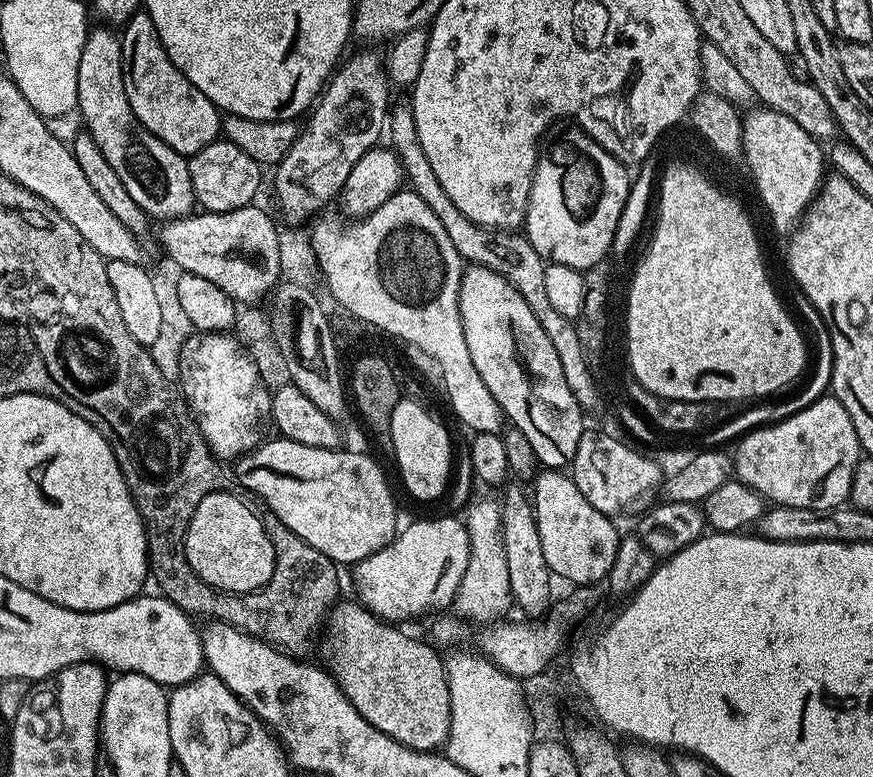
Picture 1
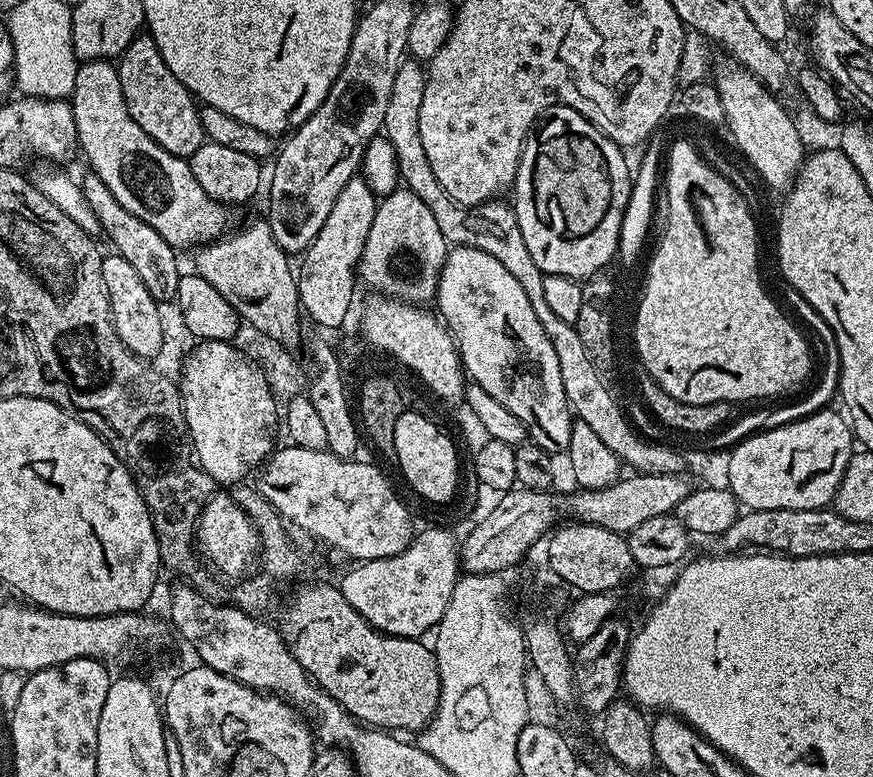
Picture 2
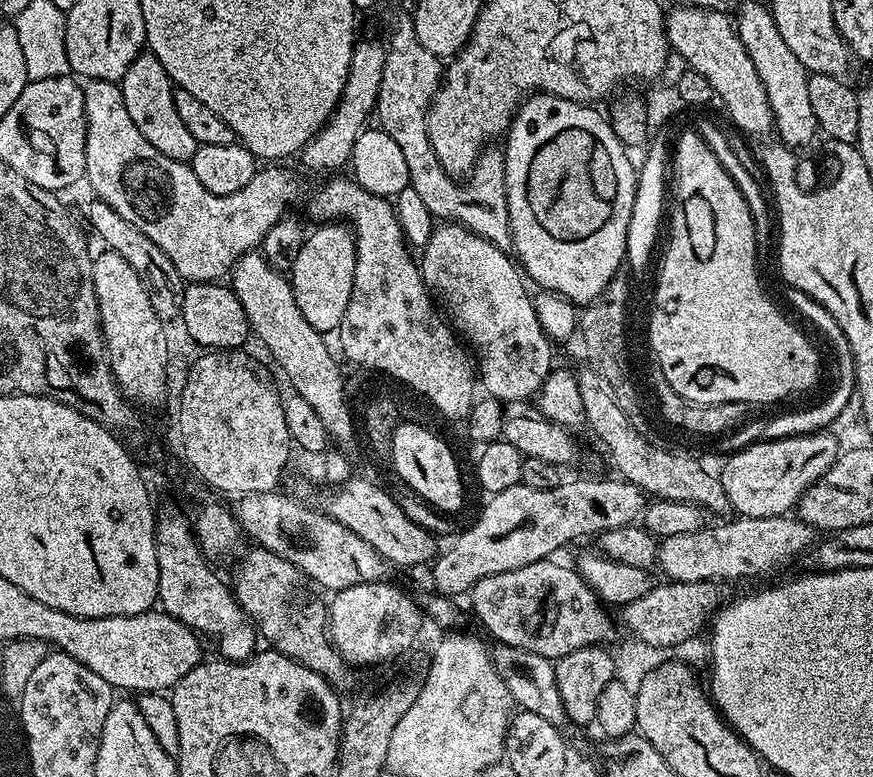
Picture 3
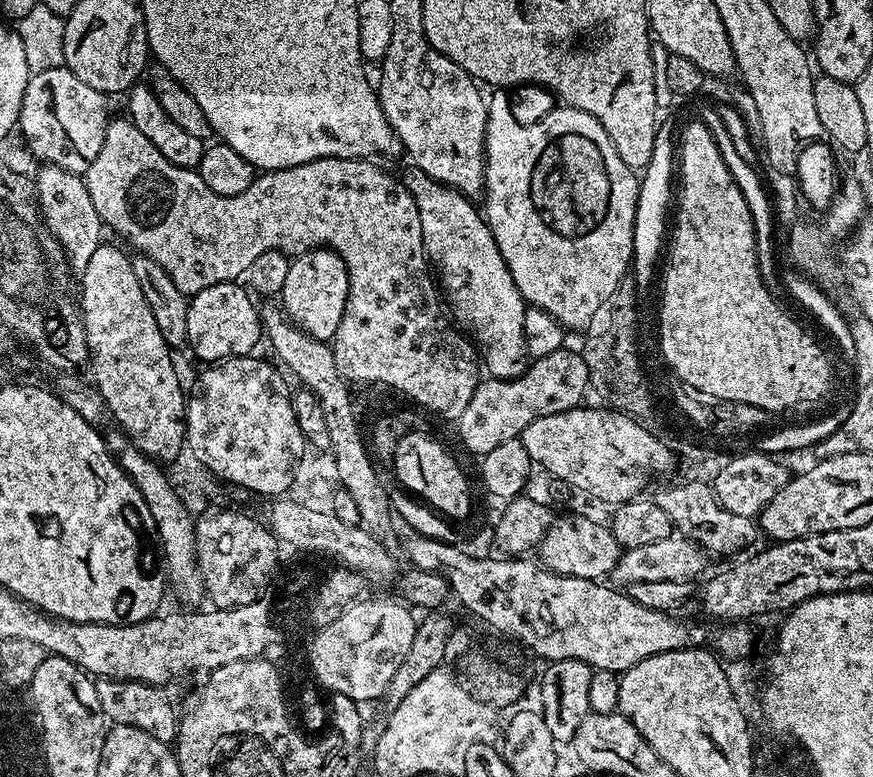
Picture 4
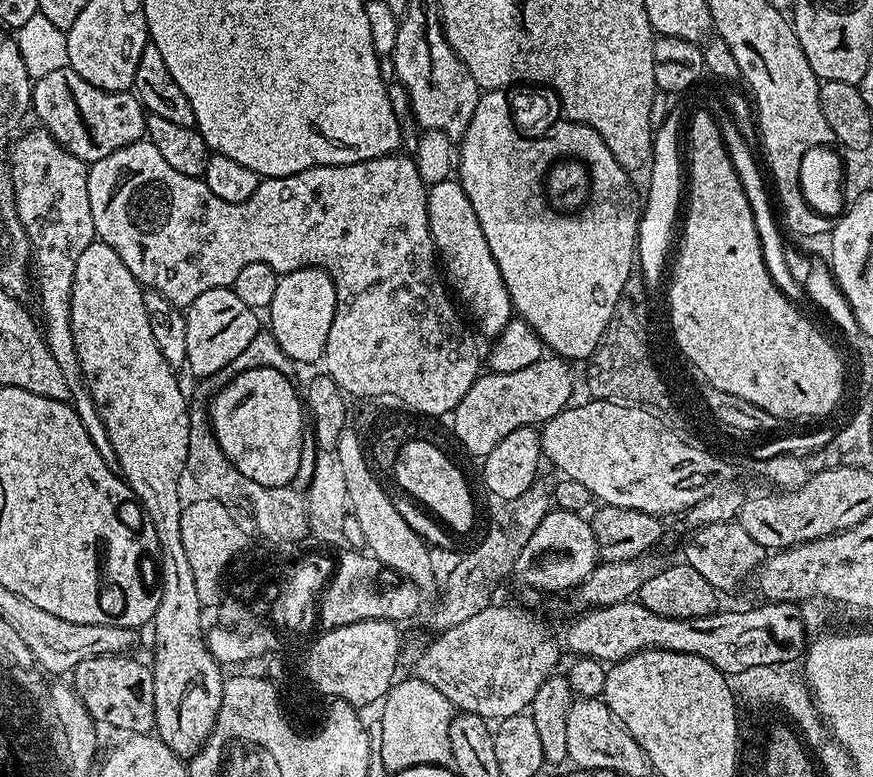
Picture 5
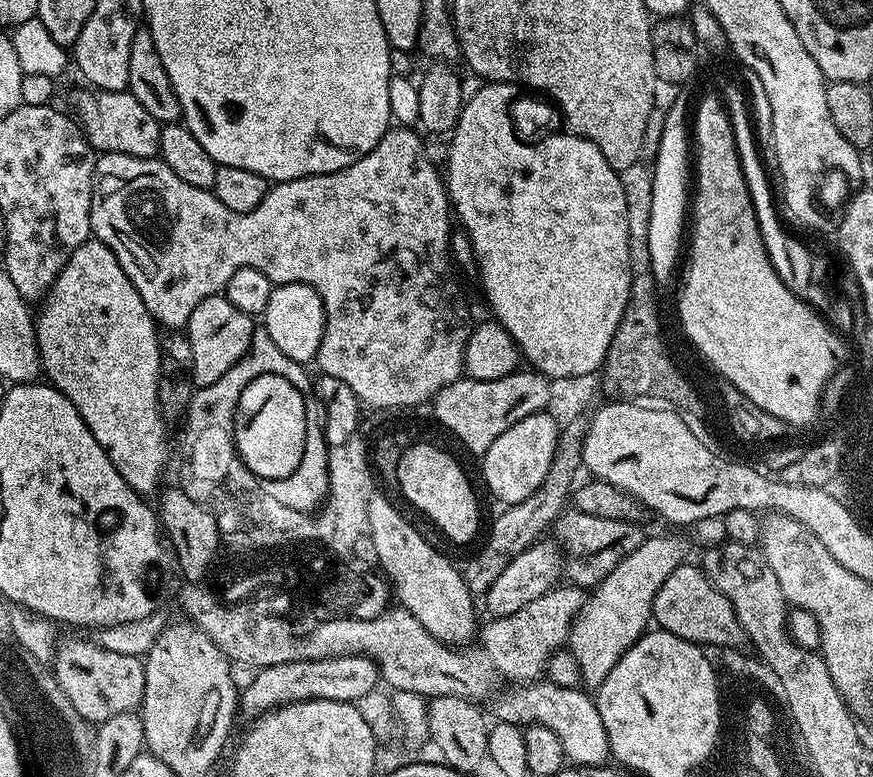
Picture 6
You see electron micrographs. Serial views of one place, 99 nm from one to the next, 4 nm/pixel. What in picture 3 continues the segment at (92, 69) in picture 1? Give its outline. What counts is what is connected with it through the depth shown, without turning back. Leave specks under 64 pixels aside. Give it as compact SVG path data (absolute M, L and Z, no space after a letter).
M90 80L83 85L83 90L84 113L86 114L86 166L84 167L86 184L96 191L93 192L95 199L106 202L106 206L112 206L114 210L118 210L118 214L122 214L122 218L126 218L126 222L130 222L130 226L142 230L142 234L146 234L146 238L150 238L150 242L154 242L154 246L158 246L158 250L162 250L162 254L166 254L166 258L170 258L170 262L174 262L174 270L178 270L178 274L184 281L206 284L227 277L240 259L247 252L259 249L263 245L268 231L285 219L284 211L291 206L292 199L296 196L296 180L284 169L284 166L261 167L254 174L254 178L250 178L250 182L246 182L246 186L242 186L242 190L238 190L234 194L225 196L210 194L210 190L206 190L206 186L202 186L202 182L198 182L198 178L194 178L194 170L185 161L166 158L166 154L158 154L158 150L154 150L154 146L150 146L150 142L146 142L146 138L142 138L142 130L138 130L138 126L134 126L130 114L126 111L126 102L122 98L119 83L111 84L105 80Z

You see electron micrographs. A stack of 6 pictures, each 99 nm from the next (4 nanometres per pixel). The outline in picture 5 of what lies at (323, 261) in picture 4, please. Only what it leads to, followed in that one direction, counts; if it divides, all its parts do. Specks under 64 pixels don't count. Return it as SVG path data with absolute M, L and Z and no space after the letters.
M299 268L293 272L285 272L280 276L278 290L274 290L274 302L266 309L266 320L270 323L270 331L277 339L278 346L297 365L312 364L321 359L326 346L326 338L330 338L330 322L334 322L334 310L336 309L336 291L330 274L323 268Z

